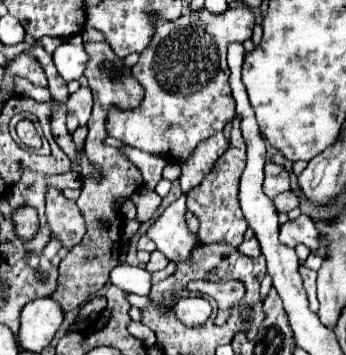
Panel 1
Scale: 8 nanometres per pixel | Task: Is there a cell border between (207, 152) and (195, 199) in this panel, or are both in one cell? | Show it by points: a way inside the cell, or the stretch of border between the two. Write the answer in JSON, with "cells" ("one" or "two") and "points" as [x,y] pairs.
{"cells":"two","points":[[185,195],[212,171],[218,158],[228,150],[229,140]]}

